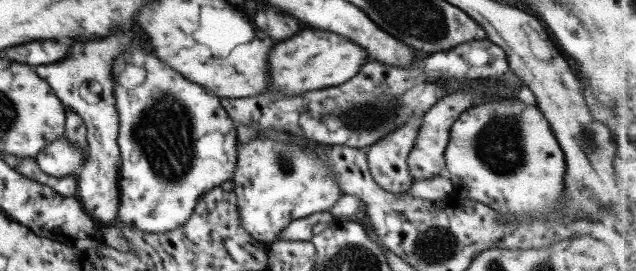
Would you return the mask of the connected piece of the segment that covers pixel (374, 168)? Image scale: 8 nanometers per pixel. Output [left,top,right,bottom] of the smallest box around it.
[365,116,421,193]

